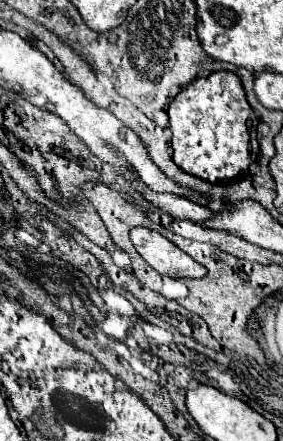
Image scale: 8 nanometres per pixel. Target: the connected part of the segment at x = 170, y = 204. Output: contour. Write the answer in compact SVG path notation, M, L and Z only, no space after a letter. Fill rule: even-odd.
M137 183L137 189L143 193L143 197L149 203L153 203L161 211L167 211L169 215L173 215L177 219L189 219L189 221L197 223L197 221L205 221L213 215L211 209L197 205L189 199L183 199L183 197L177 197L177 195L171 195L171 193L151 193L149 189L145 189L143 183Z

